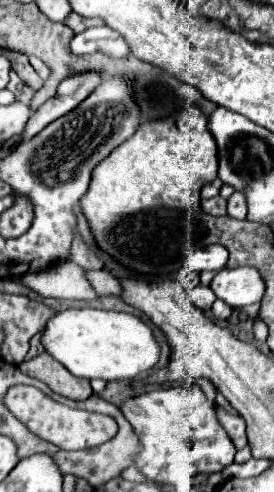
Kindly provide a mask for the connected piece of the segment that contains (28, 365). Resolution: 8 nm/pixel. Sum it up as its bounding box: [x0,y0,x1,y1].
[19,352,93,400]

